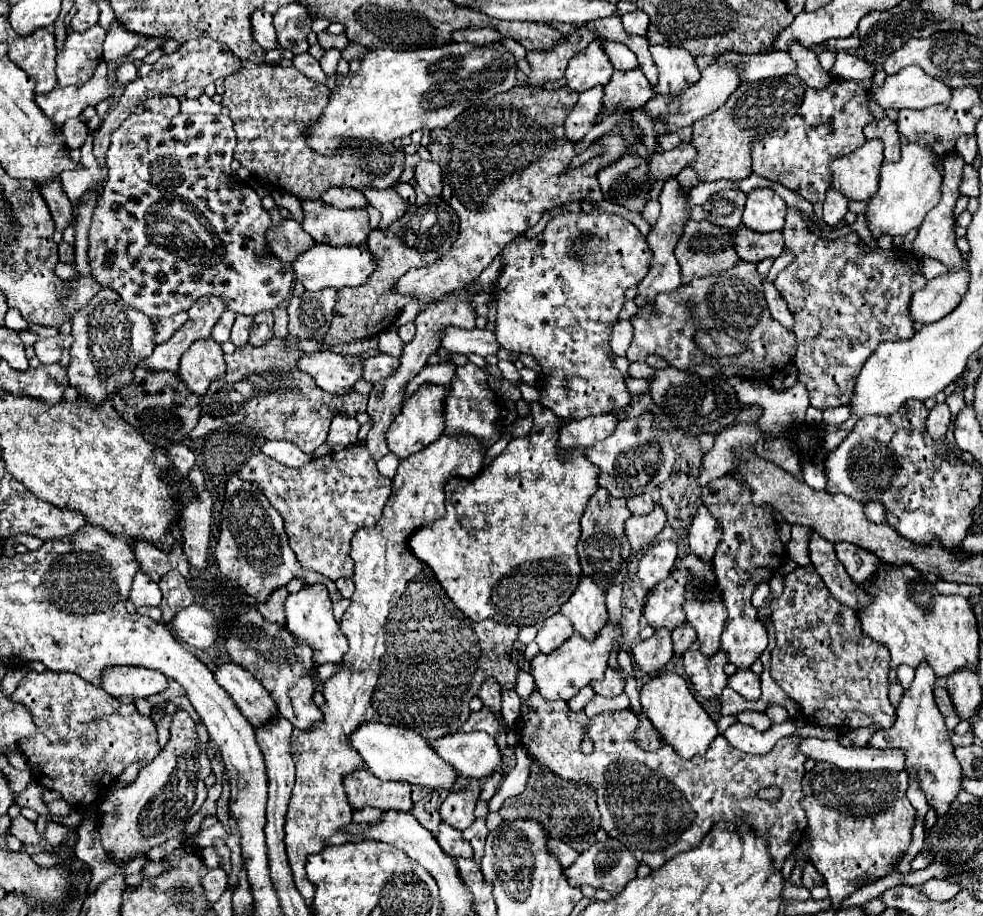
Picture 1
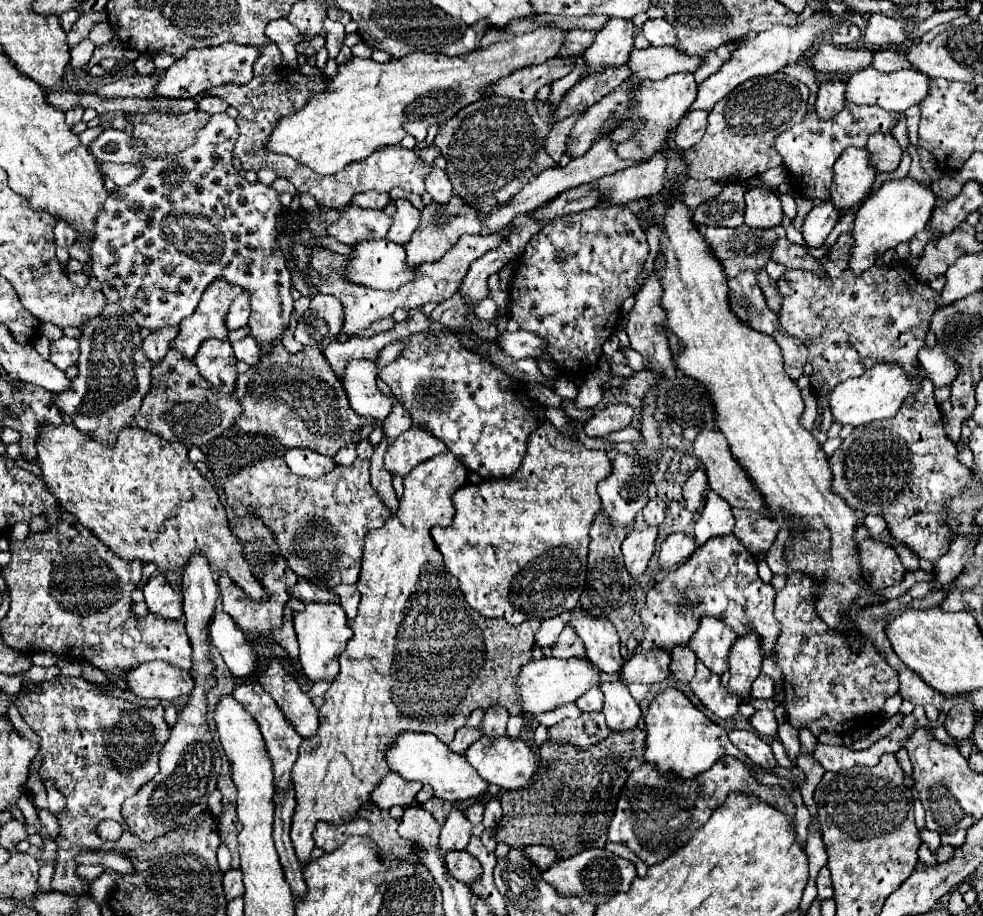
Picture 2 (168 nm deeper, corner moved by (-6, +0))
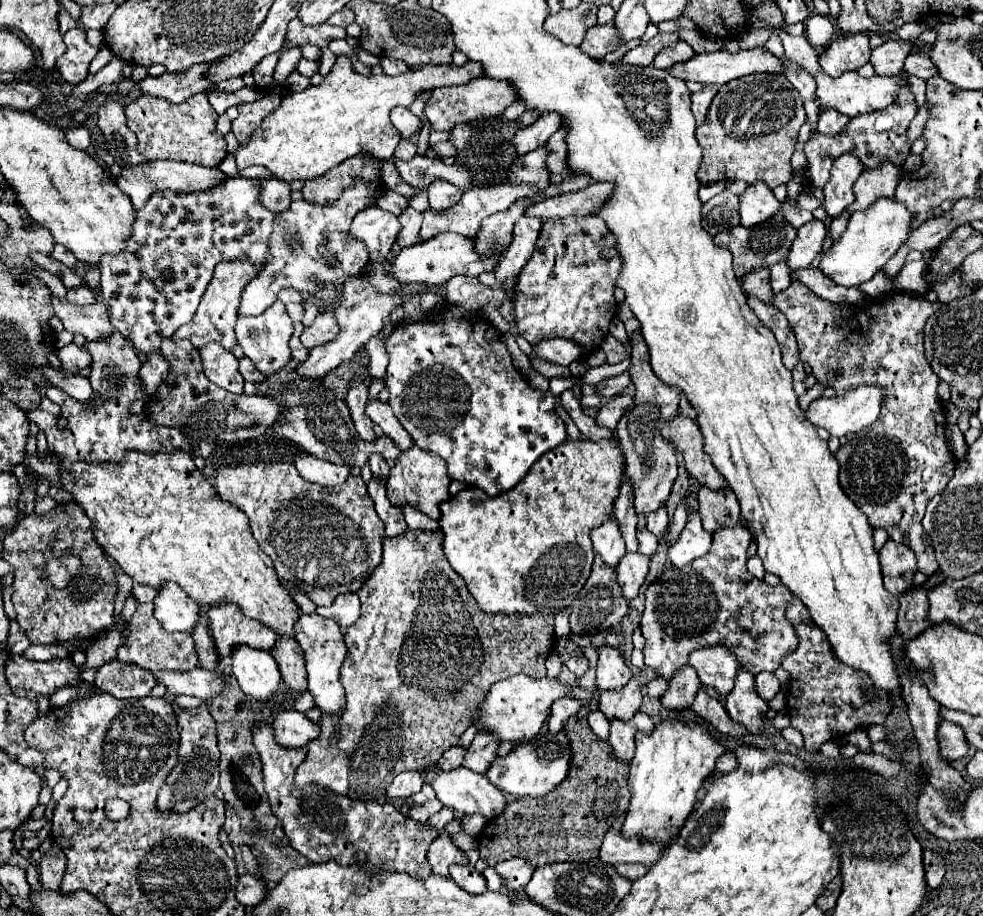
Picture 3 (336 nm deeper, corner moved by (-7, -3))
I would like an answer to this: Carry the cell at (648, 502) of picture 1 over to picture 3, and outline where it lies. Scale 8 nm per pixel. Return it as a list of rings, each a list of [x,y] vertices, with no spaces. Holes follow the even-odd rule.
[[[662,506],[662,508],[658,508],[658,510],[654,510],[654,512],[650,512],[648,516],[646,516],[646,528],[652,532],[652,534],[656,534],[656,536],[660,536],[664,530],[666,530],[666,526],[668,526],[668,514],[666,514],[666,508]]]

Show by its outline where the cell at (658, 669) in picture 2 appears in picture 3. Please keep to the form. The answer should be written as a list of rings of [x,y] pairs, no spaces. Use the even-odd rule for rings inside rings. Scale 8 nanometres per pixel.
[[[648,666],[636,670],[634,676],[630,678],[630,684],[626,684],[624,688],[602,692],[598,698],[598,708],[606,714],[608,720],[612,718],[630,720],[630,716],[634,716],[634,712],[642,704],[644,686],[654,678],[658,678],[658,672],[654,672]]]

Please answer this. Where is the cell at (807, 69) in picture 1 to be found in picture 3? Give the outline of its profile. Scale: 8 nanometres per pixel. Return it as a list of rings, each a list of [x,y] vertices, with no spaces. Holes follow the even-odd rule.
[[[824,108],[822,112],[820,112],[820,118],[818,118],[818,132],[820,134],[830,134],[830,136],[834,136],[834,134],[838,134],[838,132],[842,132],[842,128],[846,128],[846,124],[848,124],[848,116],[844,116],[844,114],[840,114],[838,110],[834,110],[834,108]]]

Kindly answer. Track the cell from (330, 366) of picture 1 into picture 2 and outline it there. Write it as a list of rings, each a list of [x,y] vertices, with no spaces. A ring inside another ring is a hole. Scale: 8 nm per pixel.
[[[349,361],[341,383],[355,413],[373,419],[387,419],[393,409],[393,397],[381,393],[375,379],[375,361]]]

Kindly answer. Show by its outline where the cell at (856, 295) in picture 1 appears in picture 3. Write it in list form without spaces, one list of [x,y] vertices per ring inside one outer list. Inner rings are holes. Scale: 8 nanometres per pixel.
[[[792,280],[792,284],[782,290],[772,304],[788,318],[800,346],[800,358],[812,368],[818,384],[834,388],[836,394],[856,388],[858,384],[882,384],[886,392],[892,394],[884,404],[882,416],[838,448],[836,460],[840,464],[840,486],[846,496],[868,516],[868,522],[874,528],[884,528],[890,540],[914,550],[920,572],[928,576],[934,574],[938,570],[938,562],[934,556],[932,540],[922,528],[922,516],[930,498],[948,486],[956,468],[956,458],[950,452],[946,440],[946,414],[936,394],[940,380],[930,368],[922,346],[926,320],[936,312],[936,304],[940,302],[928,302],[920,294],[892,292],[888,296],[874,298],[874,302],[868,306],[868,312],[856,312],[856,306],[820,300],[814,292],[810,292],[810,288],[798,280]]]

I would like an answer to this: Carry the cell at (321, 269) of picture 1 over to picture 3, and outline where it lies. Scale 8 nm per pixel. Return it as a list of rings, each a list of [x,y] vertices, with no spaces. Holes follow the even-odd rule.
[[[442,232],[442,234],[426,240],[424,244],[402,248],[394,256],[394,260],[388,260],[384,264],[384,272],[386,272],[386,276],[398,280],[400,284],[418,282],[418,284],[428,284],[428,286],[442,286],[456,274],[478,276],[482,272],[494,270],[498,258],[500,256],[482,258],[474,252],[474,240],[466,240],[464,236],[458,236],[458,234],[452,234],[452,232]]]

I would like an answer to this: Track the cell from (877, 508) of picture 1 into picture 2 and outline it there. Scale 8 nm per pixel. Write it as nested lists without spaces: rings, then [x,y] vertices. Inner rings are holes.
[[[867,515],[865,521],[863,521],[863,525],[869,529],[871,537],[887,533],[887,523],[885,523],[885,519],[881,515]]]

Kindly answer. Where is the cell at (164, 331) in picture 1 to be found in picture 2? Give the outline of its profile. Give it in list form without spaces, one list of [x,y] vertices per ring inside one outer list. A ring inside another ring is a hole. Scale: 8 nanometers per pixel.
[[[171,327],[171,329],[161,329],[161,331],[153,331],[145,341],[143,341],[143,353],[149,357],[149,361],[153,365],[157,365],[157,361],[161,361],[167,351],[171,349],[171,341],[175,339],[177,335],[177,329]]]

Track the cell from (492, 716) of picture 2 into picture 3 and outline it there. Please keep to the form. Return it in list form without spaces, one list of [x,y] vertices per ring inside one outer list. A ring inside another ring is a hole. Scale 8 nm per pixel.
[[[480,730],[470,744],[462,766],[484,774],[490,762],[496,758],[496,752],[498,752],[498,736],[494,736],[488,730]]]

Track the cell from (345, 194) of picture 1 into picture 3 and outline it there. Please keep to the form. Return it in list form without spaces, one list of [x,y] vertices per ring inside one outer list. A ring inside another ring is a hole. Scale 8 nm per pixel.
[[[386,190],[386,192],[376,200],[376,206],[382,208],[382,210],[388,210],[388,212],[392,212],[392,214],[398,216],[398,214],[402,212],[402,208],[408,206],[408,198],[400,196],[400,194],[396,194],[396,192]]]

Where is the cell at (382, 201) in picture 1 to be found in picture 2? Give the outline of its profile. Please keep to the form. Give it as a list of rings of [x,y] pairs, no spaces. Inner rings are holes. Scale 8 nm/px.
[[[397,199],[395,203],[397,203],[397,213],[393,217],[393,227],[387,233],[387,239],[405,245],[420,223],[420,211],[407,199]]]

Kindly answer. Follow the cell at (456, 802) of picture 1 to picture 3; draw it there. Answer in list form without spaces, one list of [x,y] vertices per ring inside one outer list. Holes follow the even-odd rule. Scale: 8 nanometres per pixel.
[[[442,832],[428,848],[428,862],[430,862],[434,874],[448,876],[448,866],[450,864],[468,864],[468,858],[454,844],[452,836],[448,832]]]

